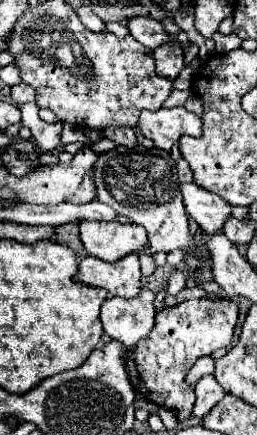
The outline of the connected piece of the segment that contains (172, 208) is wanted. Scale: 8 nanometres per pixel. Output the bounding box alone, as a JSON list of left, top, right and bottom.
[93,147,199,269]

